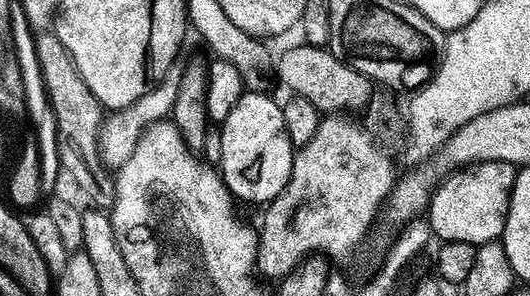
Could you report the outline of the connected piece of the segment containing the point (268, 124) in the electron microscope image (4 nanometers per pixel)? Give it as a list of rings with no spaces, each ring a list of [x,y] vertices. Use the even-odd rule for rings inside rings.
[[[245,92],[220,123],[222,158],[219,173],[234,199],[268,204],[283,192],[291,176],[295,147],[287,136],[281,108],[268,93]]]

